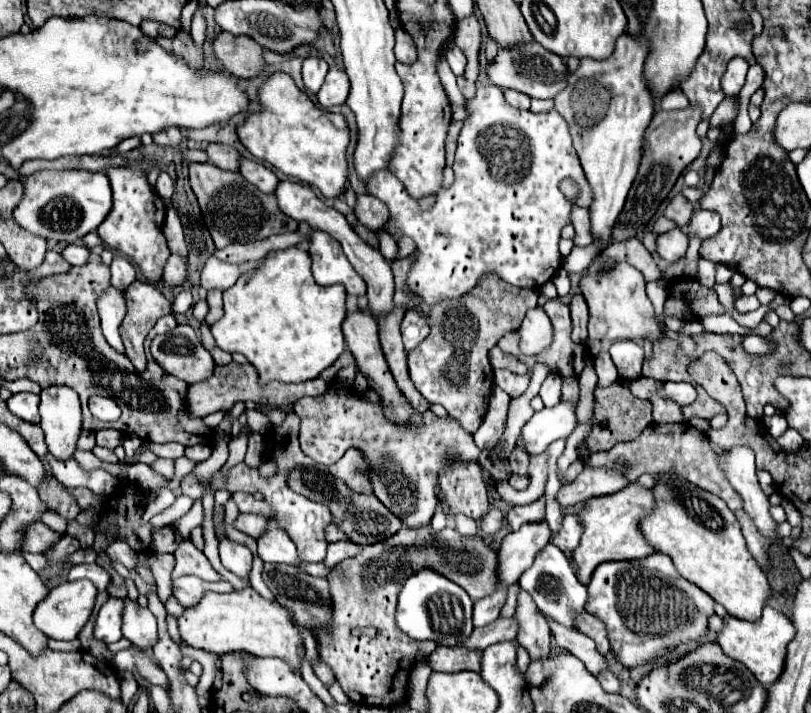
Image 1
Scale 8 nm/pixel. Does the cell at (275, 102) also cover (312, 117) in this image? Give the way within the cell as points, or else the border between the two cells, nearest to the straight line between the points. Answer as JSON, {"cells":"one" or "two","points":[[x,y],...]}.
{"cells":"one","points":[[294,114]]}

